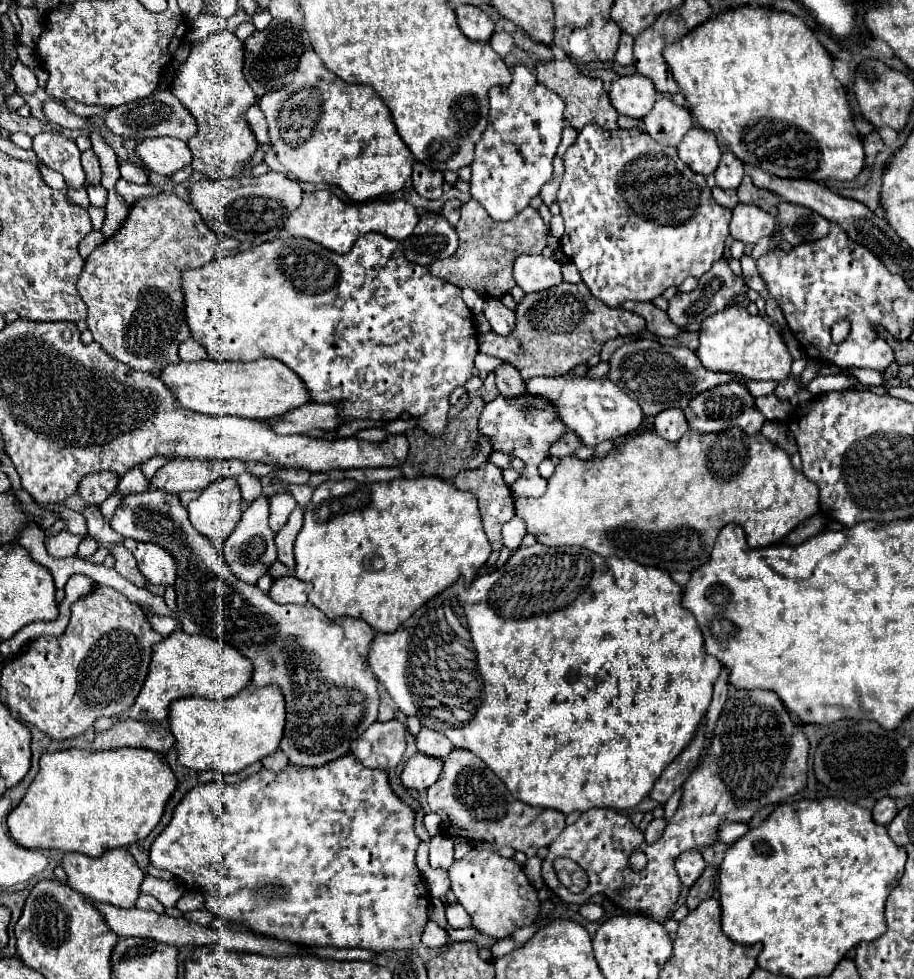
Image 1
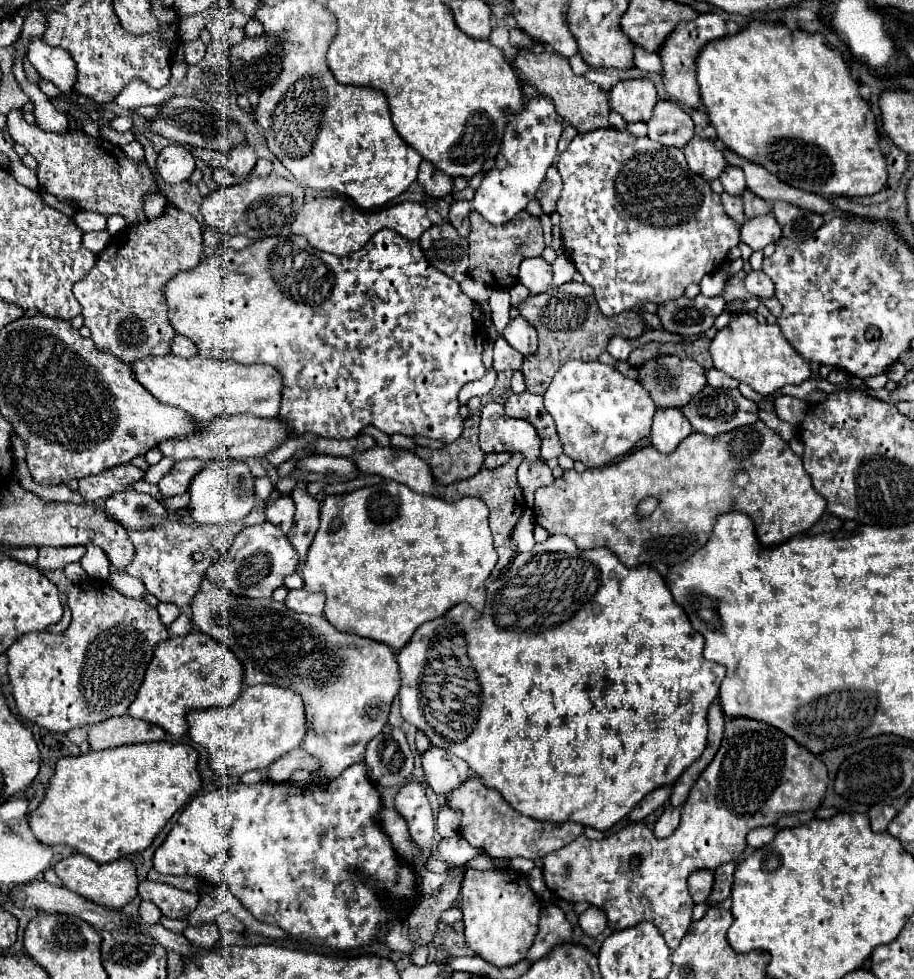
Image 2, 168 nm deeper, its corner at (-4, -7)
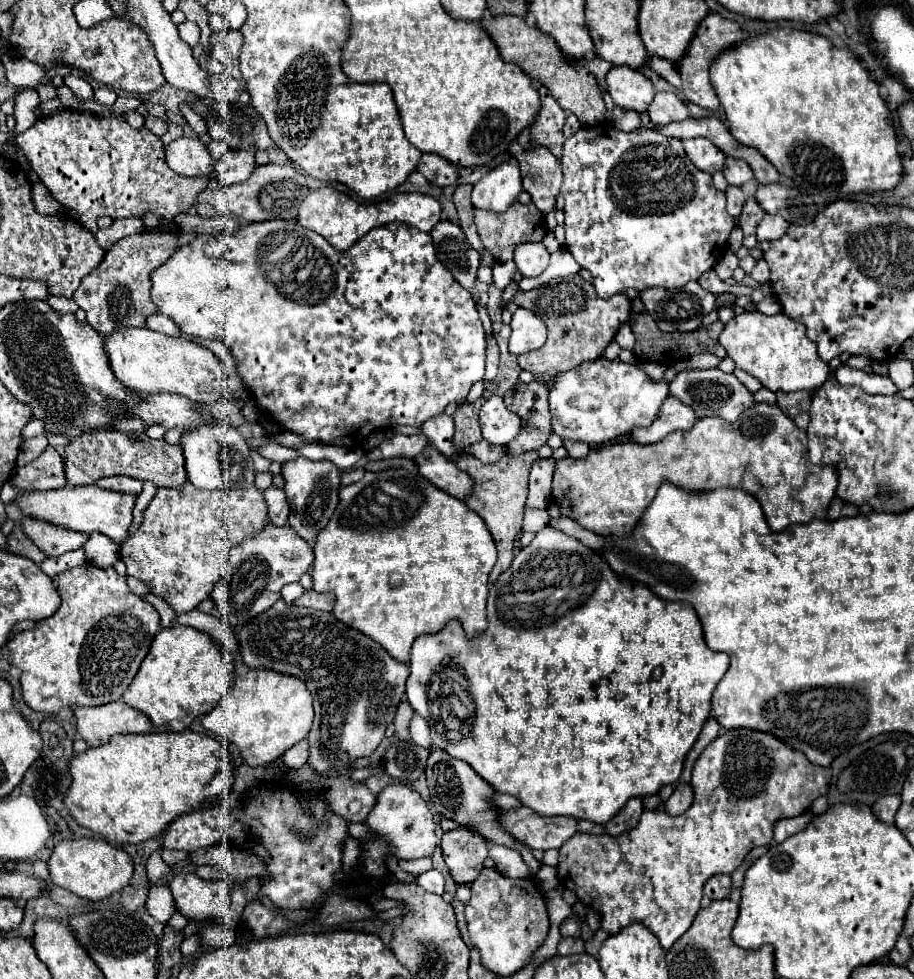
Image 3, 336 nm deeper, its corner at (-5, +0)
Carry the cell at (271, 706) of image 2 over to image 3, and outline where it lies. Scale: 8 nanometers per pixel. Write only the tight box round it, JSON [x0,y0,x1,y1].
[201,669,313,767]

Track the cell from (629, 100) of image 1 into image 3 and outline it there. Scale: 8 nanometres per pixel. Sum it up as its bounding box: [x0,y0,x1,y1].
[607,65,655,113]

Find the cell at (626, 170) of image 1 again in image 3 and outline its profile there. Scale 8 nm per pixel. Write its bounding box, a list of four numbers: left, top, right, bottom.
[561,125,735,299]

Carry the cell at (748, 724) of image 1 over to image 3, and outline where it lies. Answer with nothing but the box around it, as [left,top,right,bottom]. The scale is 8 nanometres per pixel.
[559,729,829,949]

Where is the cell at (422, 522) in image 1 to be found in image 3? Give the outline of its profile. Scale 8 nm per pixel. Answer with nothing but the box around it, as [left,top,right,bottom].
[311,471,497,663]

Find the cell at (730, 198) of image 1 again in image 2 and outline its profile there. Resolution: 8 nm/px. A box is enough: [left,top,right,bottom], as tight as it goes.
[722,192,744,224]

